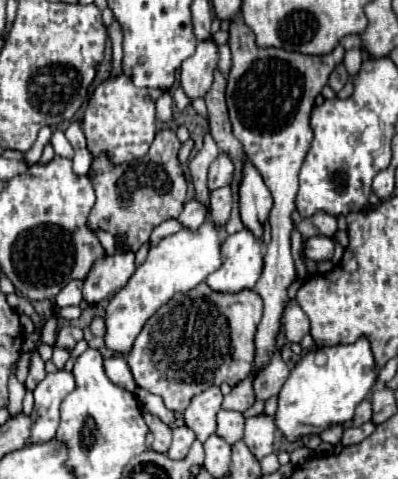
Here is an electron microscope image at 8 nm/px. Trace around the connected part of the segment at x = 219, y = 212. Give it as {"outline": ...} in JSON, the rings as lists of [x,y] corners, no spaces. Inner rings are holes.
{"outline":[[[222,186],[218,190],[210,192],[210,206],[212,206],[212,218],[214,222],[218,222],[218,226],[224,226],[230,218],[230,210],[232,210],[232,188],[230,186]]]}

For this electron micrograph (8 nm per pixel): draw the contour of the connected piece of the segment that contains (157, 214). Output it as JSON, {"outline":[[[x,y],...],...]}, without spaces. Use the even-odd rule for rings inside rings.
{"outline":[[[162,128],[144,158],[128,164],[114,164],[106,152],[98,154],[90,168],[90,182],[96,190],[96,204],[90,212],[90,228],[102,228],[110,234],[122,234],[130,240],[128,246],[138,250],[152,234],[152,230],[168,220],[178,218],[186,202],[186,178],[178,160],[180,140],[174,130]]]}

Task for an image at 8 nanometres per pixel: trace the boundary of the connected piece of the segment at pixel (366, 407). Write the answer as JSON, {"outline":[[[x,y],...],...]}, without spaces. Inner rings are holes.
{"outline":[[[366,398],[366,402],[362,402],[362,406],[358,406],[354,418],[352,418],[352,426],[362,426],[364,422],[370,422],[372,420],[372,402],[370,398]]]}

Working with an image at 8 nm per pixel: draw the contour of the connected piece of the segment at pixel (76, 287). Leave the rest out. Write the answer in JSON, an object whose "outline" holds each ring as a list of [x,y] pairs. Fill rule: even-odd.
{"outline":[[[72,280],[70,284],[66,284],[60,294],[54,298],[58,308],[64,306],[78,306],[82,302],[82,282],[80,280]]]}

